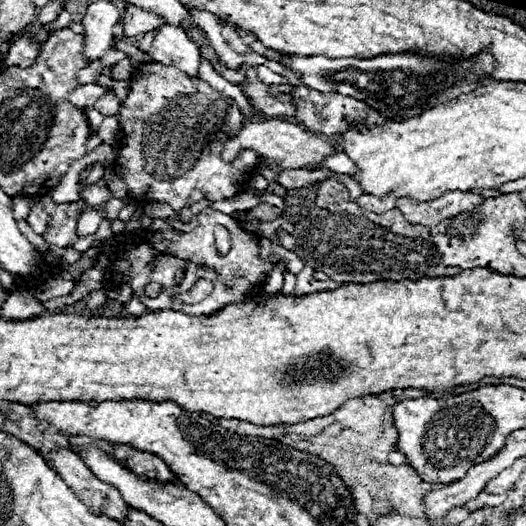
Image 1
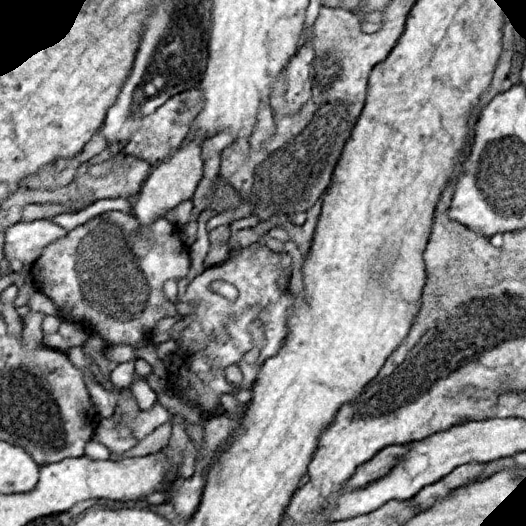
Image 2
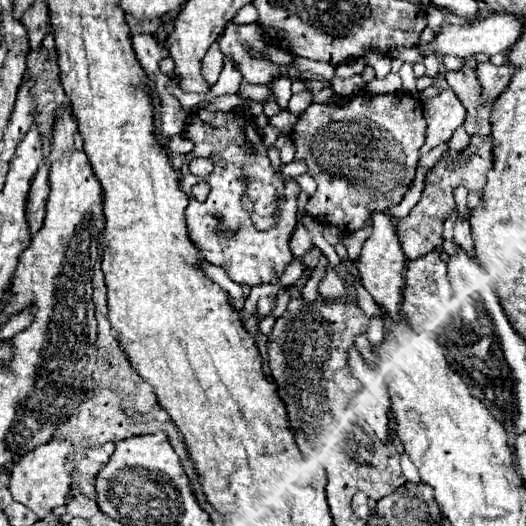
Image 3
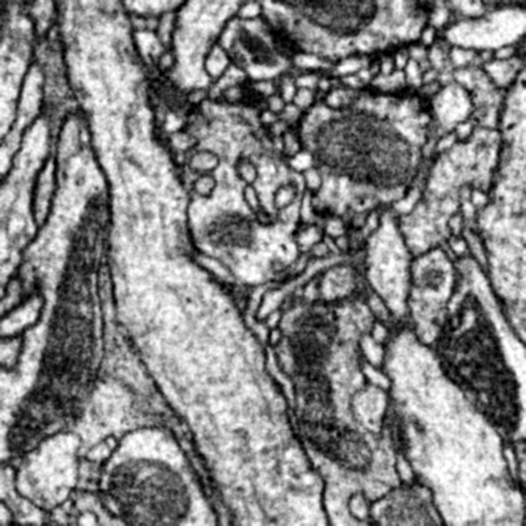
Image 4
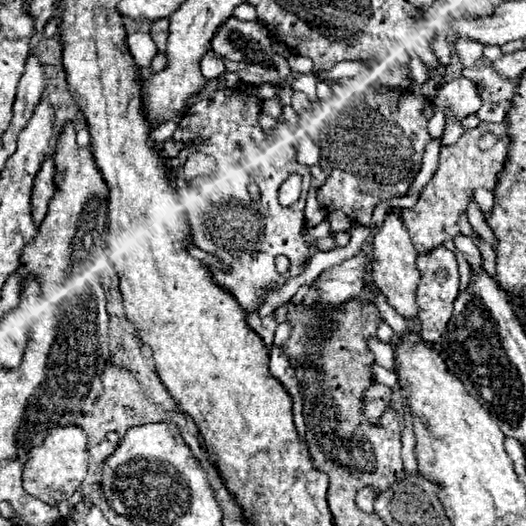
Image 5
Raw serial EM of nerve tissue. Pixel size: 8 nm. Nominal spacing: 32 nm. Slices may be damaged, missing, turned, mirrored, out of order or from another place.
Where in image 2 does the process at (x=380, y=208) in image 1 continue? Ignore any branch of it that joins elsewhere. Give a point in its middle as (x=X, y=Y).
(x=263, y=131)

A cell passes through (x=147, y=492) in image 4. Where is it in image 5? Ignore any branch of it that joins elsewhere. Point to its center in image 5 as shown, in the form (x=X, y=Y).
(x=190, y=521)

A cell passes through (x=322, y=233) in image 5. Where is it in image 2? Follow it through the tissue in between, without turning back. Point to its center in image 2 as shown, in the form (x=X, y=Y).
(x=216, y=253)

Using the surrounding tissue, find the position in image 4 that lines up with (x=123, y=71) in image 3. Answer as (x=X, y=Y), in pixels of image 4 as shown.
(x=127, y=66)

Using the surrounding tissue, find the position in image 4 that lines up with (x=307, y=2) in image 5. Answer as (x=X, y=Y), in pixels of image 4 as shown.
(x=311, y=0)

